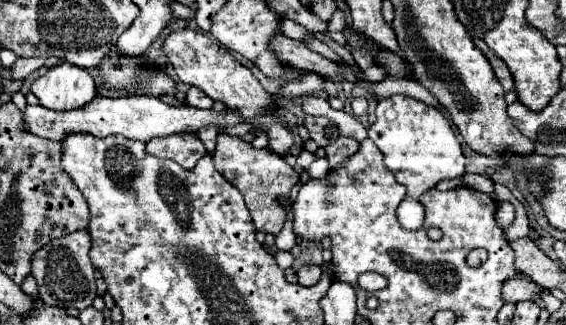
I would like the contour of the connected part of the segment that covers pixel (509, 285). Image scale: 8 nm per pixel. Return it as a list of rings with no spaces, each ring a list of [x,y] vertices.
[[[522,276],[522,278],[510,278],[504,282],[502,286],[502,298],[504,302],[520,302],[520,300],[538,300],[540,290],[538,286],[532,284],[530,276]]]

